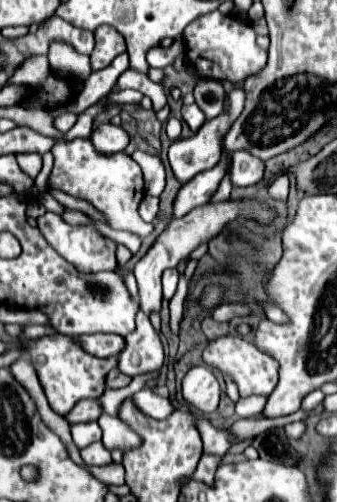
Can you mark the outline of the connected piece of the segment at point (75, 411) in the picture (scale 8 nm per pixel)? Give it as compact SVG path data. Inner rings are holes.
M82 400L64 418L70 424L76 424L76 422L92 422L92 420L98 420L100 414L102 414L102 408L100 408L100 404L96 400Z

